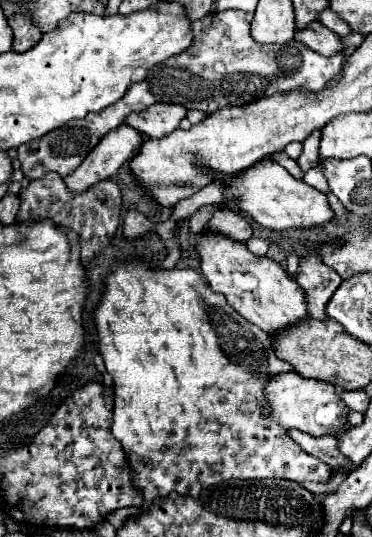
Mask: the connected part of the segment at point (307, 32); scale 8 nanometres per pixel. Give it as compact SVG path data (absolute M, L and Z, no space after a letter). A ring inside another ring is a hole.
M318 21L308 23L306 29L298 29L294 39L304 43L306 47L310 47L316 53L322 53L322 55L334 55L334 53L342 51L340 37Z

